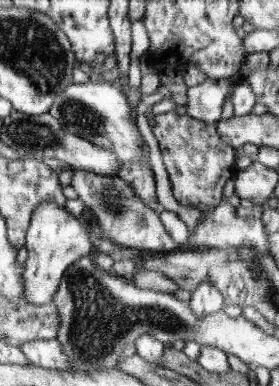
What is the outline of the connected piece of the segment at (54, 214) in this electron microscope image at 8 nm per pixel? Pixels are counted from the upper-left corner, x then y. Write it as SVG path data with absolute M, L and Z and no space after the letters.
M48 202L35 209L25 244L28 253L23 267L26 302L36 307L52 303L66 271L92 251L90 232L91 229L81 225L74 214L61 205Z

